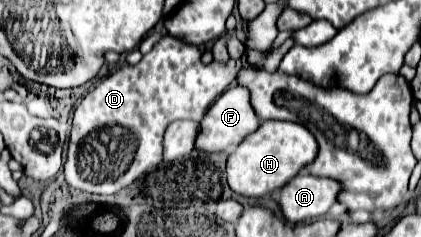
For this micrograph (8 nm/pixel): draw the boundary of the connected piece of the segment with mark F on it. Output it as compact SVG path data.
M237 85L223 91L223 95L207 109L199 125L201 125L201 131L195 137L195 149L201 149L205 153L217 153L217 151L231 153L235 145L239 145L239 139L247 137L251 131L255 131L255 127L259 127L259 119L255 111L251 111L247 89Z

